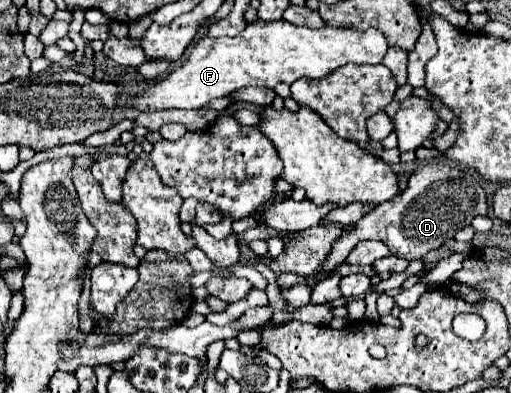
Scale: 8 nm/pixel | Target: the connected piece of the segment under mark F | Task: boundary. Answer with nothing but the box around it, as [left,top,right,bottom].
[131,20,387,110]

